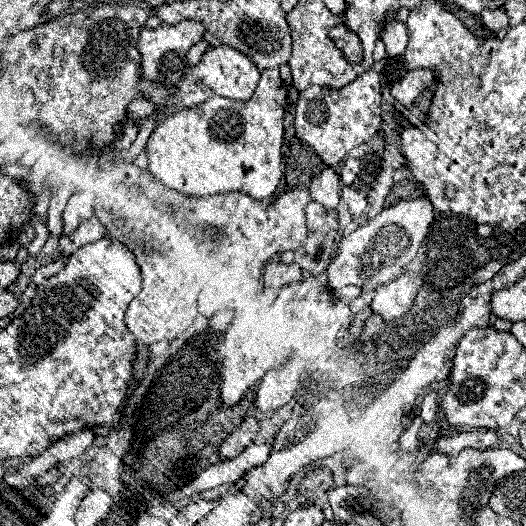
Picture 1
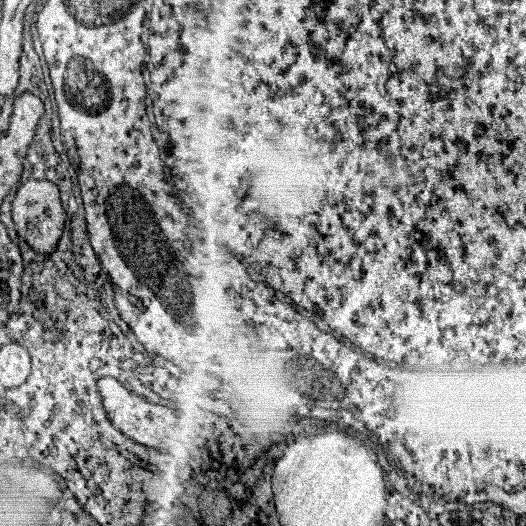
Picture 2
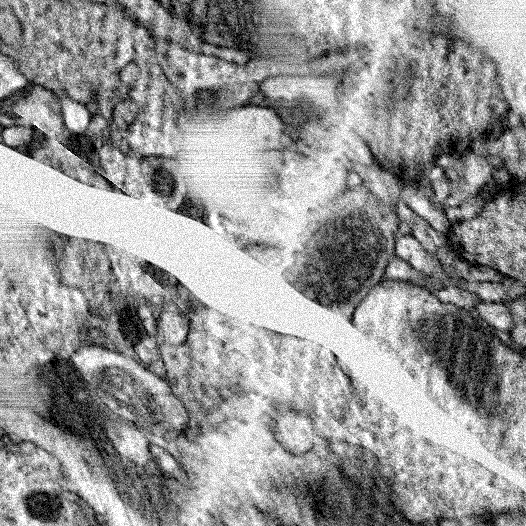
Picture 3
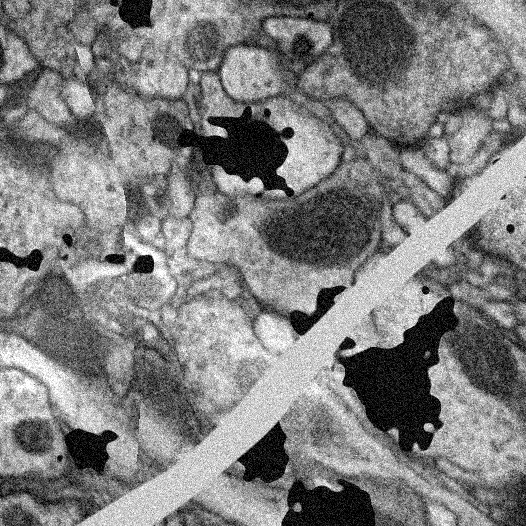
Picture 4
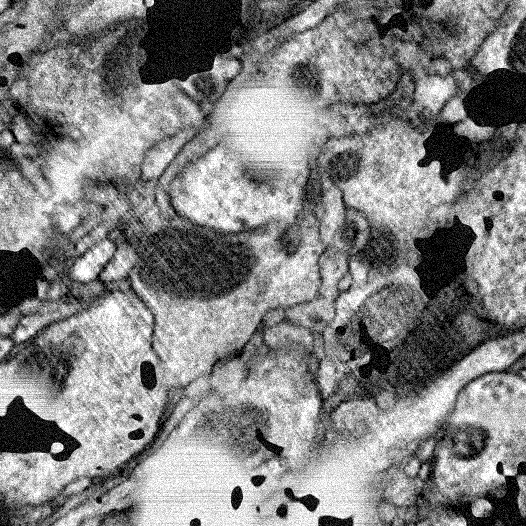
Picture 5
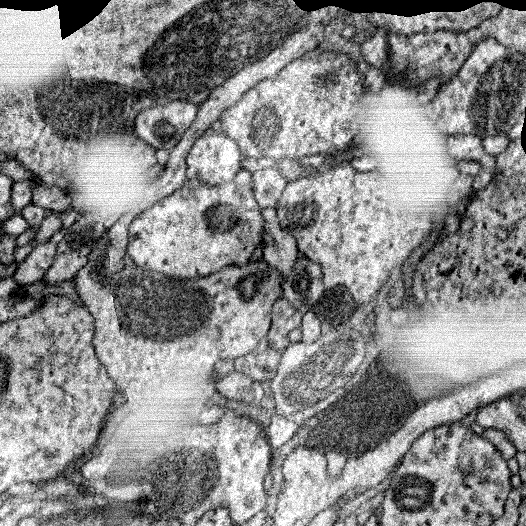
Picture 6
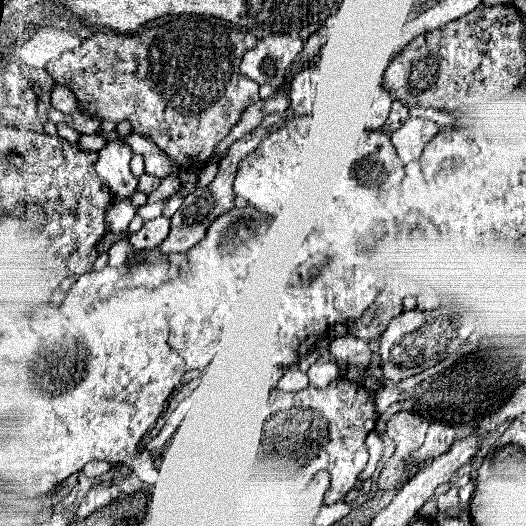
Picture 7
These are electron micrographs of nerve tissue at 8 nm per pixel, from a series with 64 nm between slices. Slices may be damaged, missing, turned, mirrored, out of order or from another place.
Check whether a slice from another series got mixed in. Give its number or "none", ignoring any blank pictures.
2

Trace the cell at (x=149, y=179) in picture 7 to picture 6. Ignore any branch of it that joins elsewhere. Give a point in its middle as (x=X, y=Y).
(x=33, y=215)

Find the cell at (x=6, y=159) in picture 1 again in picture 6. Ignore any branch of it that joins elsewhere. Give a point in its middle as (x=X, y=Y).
(x=20, y=196)

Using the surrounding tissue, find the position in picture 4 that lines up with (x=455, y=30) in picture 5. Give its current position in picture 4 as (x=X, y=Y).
(x=55, y=31)

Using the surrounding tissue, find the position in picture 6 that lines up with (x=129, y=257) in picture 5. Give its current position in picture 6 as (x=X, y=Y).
(x=73, y=261)

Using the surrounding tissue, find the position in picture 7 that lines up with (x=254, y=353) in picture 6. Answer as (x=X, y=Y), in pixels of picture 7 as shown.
(x=368, y=315)

